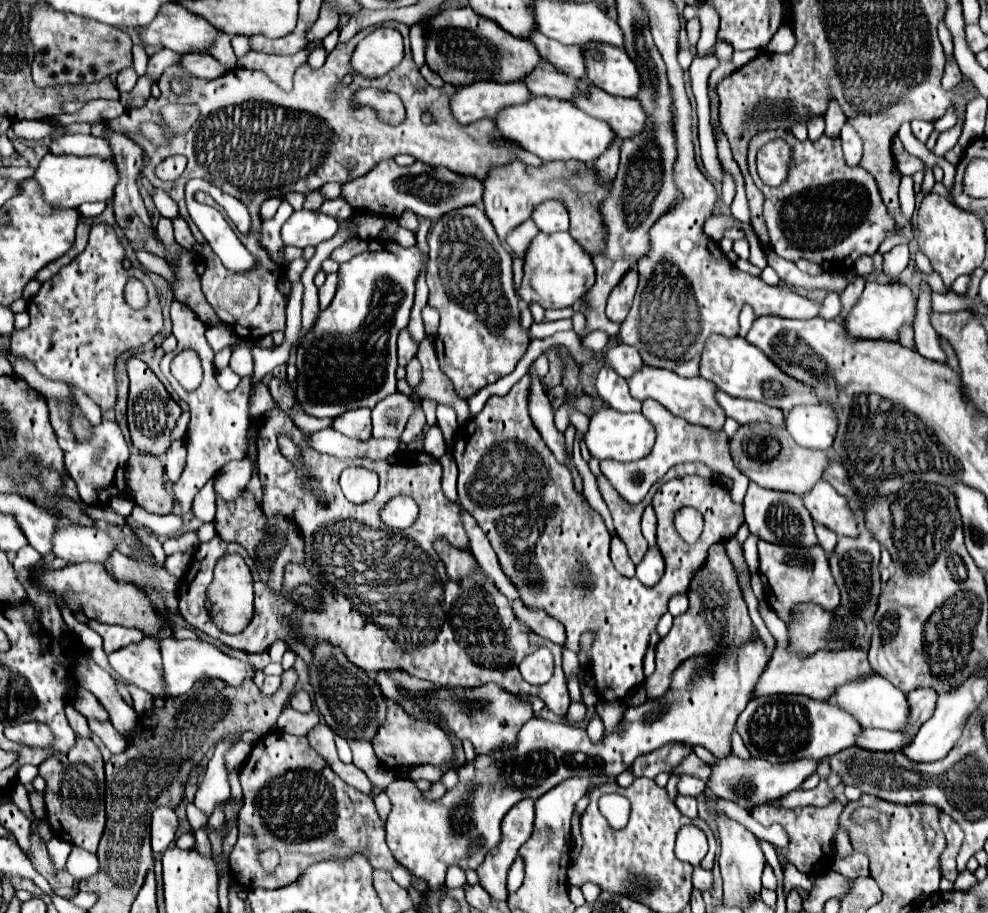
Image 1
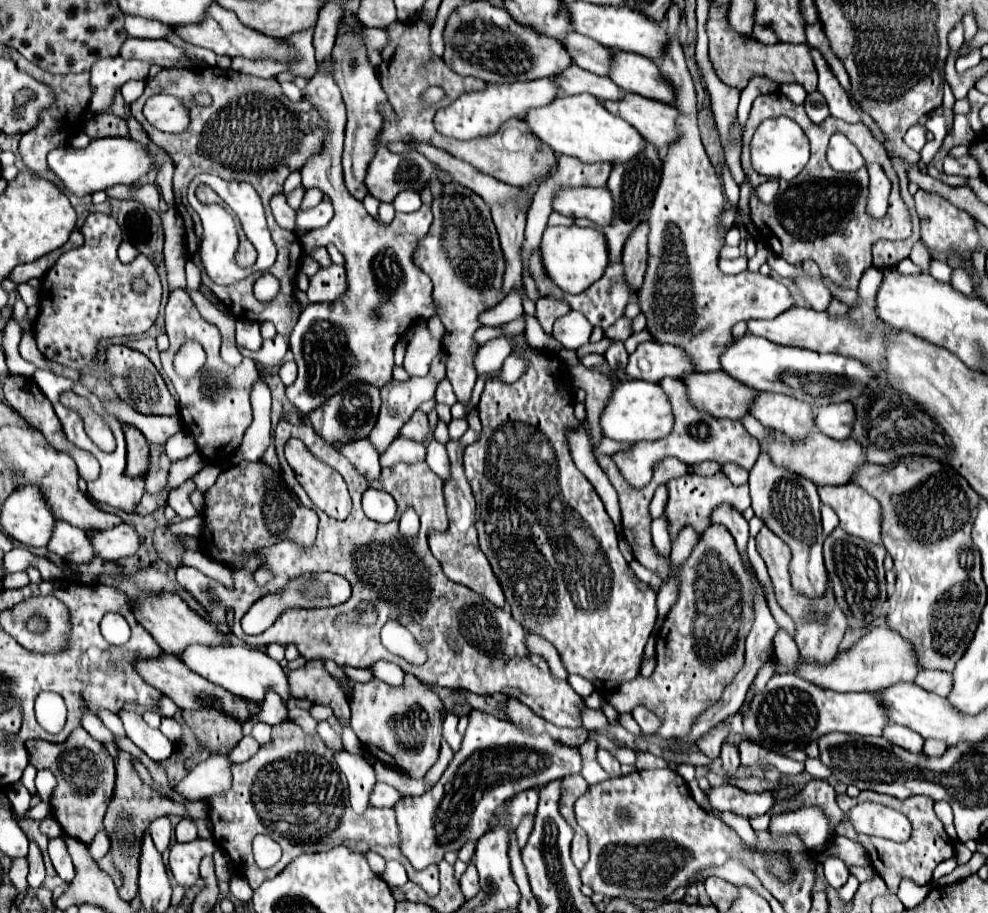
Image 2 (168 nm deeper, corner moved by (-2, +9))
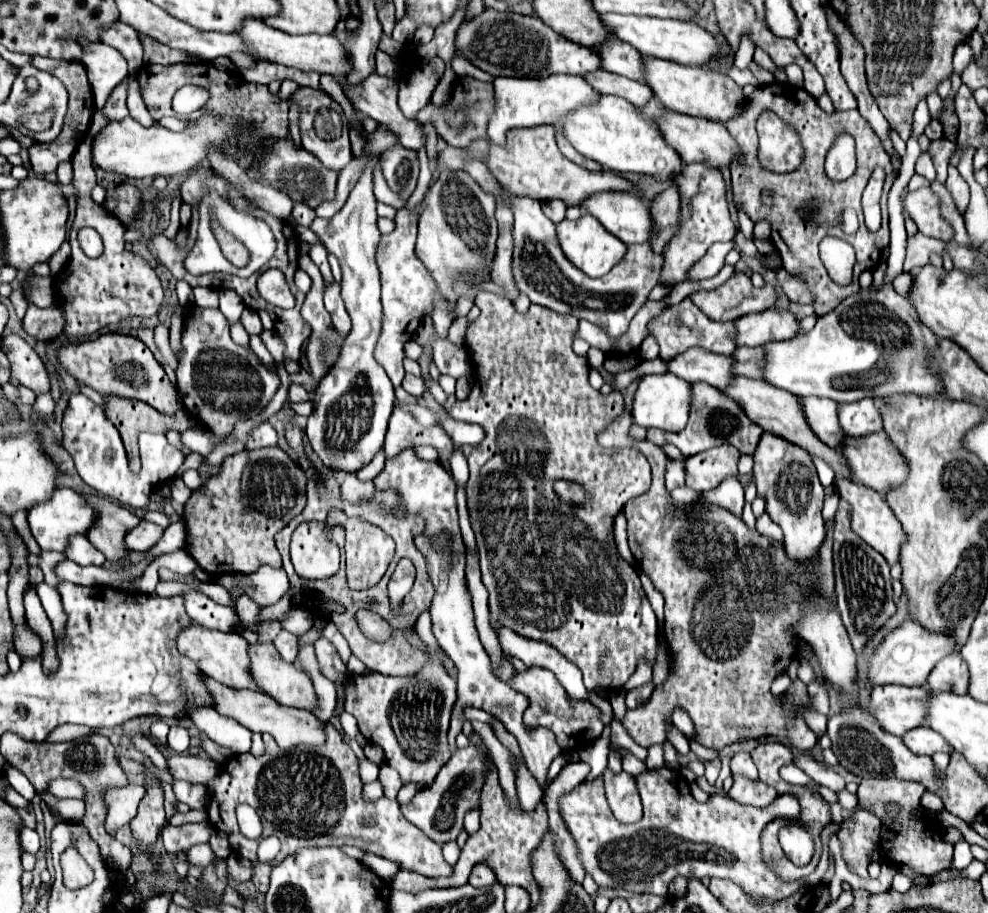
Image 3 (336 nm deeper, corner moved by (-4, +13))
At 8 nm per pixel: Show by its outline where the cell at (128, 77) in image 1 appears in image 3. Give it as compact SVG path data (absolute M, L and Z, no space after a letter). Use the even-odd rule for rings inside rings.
M116 21L114 27L102 31L100 39L102 43L118 49L126 57L130 73L136 73L142 67L142 55L144 55L142 39L140 39L140 33L134 31L130 25Z

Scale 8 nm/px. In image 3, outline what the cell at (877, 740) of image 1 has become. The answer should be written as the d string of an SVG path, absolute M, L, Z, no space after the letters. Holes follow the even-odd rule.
M930 727L910 729L906 735L902 735L902 741L916 755L932 755L936 751L944 751L944 753L952 751L952 747L938 733L930 731Z

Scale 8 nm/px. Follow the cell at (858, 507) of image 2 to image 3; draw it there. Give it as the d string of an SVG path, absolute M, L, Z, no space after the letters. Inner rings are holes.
M836 479L836 489L840 493L840 497L850 505L850 525L852 525L852 531L864 539L870 547L874 547L878 553L882 553L888 561L888 565L894 565L898 561L898 553L900 553L900 545L904 543L906 539L906 533L902 531L894 511L890 511L888 503L884 501L884 497L866 487L866 485L858 485L858 483L852 483L848 479Z

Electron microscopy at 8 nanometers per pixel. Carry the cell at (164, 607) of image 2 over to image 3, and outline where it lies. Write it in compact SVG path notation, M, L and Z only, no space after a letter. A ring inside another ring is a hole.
M192 621L190 627L186 627L186 631L178 633L176 639L176 647L178 651L182 651L184 657L192 659L198 669L210 677L214 677L216 681L232 687L232 689L254 689L258 691L258 687L254 685L254 681L248 675L248 653L246 653L246 639L240 637L238 633L222 633L218 629L210 629L200 625L198 621Z

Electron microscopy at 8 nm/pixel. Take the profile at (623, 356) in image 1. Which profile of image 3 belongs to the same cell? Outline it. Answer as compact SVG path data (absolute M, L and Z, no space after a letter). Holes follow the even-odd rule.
M692 347L690 351L676 355L676 359L668 359L666 367L668 373L678 375L688 383L704 381L716 389L724 389L732 379L732 371L730 371L732 363L734 363L732 357Z

